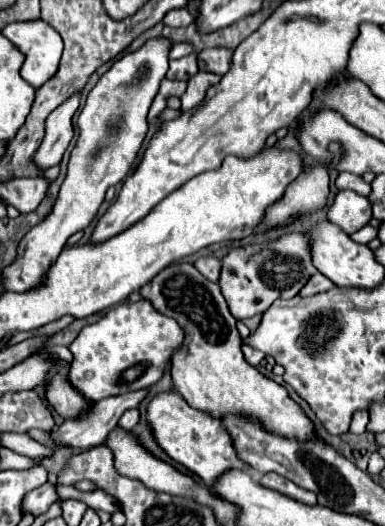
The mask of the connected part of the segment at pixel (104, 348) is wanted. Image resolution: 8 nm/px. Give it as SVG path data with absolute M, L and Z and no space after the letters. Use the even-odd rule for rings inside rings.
M143 299L135 303L119 303L117 307L109 309L101 321L83 327L77 339L71 343L69 351L73 353L73 363L69 369L69 383L91 403L127 391L145 389L157 383L161 375L169 371L173 349L177 349L181 343L183 331L177 321L155 311L149 301ZM137 365L145 365L141 375L133 383L123 385L121 373Z

